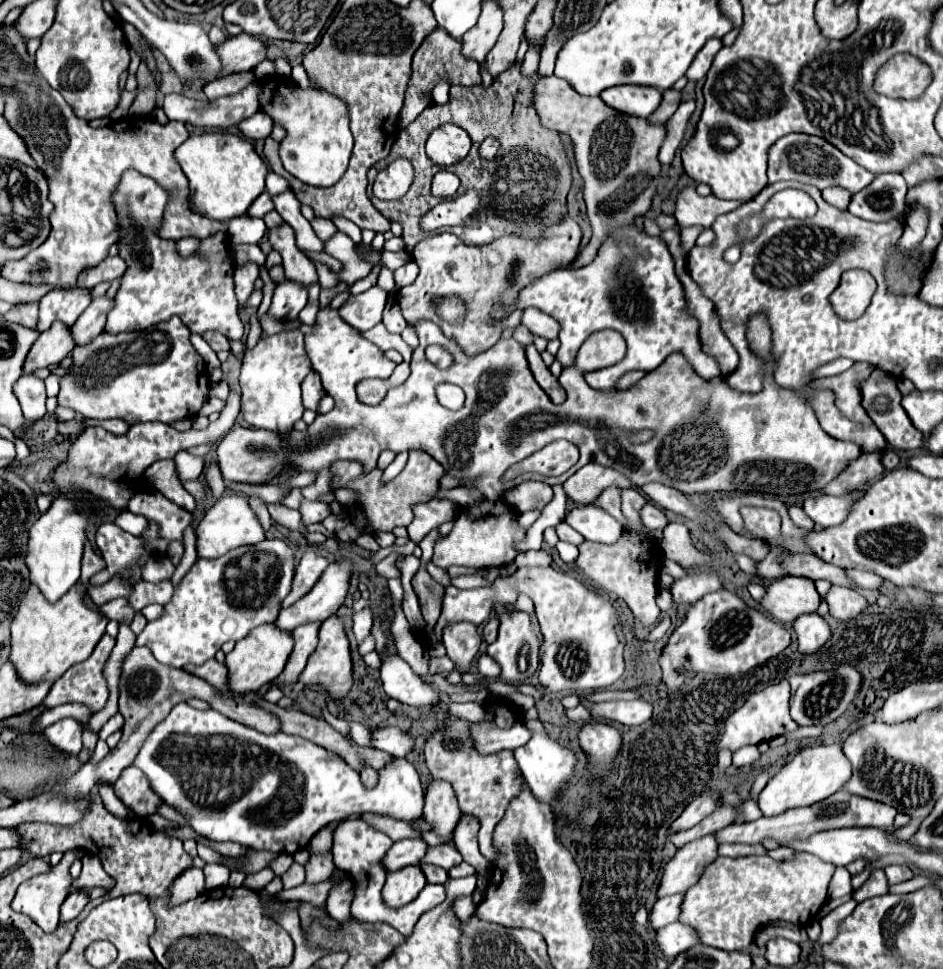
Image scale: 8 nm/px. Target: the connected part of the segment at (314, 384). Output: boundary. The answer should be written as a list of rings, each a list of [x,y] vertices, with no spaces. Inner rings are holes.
[[[312,371],[312,373],[302,381],[302,401],[304,401],[304,407],[316,411],[316,409],[318,409],[318,401],[320,401],[322,395],[324,395],[324,389],[322,389],[320,377],[318,377],[318,373]]]

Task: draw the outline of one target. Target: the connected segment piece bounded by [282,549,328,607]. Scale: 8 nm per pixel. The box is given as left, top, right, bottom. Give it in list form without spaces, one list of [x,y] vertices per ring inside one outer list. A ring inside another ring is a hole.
[[[308,549],[296,569],[294,575],[294,583],[292,583],[292,591],[288,593],[288,597],[282,601],[282,607],[290,607],[294,605],[300,597],[304,597],[320,579],[320,573],[324,573],[324,569],[328,567],[328,559],[318,555],[314,549]]]

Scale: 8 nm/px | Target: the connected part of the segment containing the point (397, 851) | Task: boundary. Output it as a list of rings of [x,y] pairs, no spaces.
[[[422,839],[396,841],[384,855],[384,869],[388,873],[392,873],[392,871],[398,871],[408,865],[418,865],[422,861],[422,857],[426,855],[426,847],[428,845]]]

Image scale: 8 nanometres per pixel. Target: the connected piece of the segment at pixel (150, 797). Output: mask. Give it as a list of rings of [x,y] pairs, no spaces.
[[[134,765],[122,771],[118,781],[114,783],[114,791],[116,791],[116,797],[134,815],[140,815],[140,817],[150,817],[162,805],[160,797],[152,793],[152,787],[148,785],[148,779],[144,777],[144,773],[140,773],[140,769],[136,769]]]

